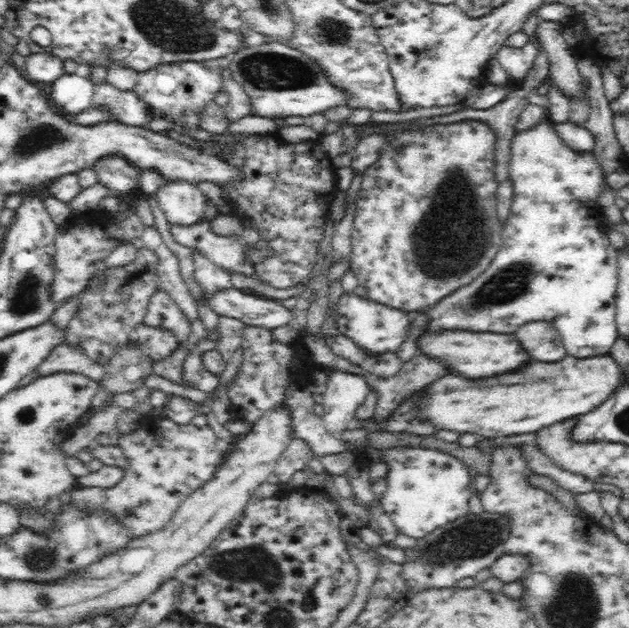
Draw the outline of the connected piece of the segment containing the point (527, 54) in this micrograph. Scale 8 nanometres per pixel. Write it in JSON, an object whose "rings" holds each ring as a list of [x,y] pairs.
{"rings":[[[530,18],[523,23],[522,31],[528,35],[528,43],[524,47],[510,47],[505,45],[498,51],[495,61],[506,70],[508,76],[515,80],[522,80],[527,75],[530,68],[534,67],[535,59],[538,55],[536,45],[536,31],[540,18]]]}

